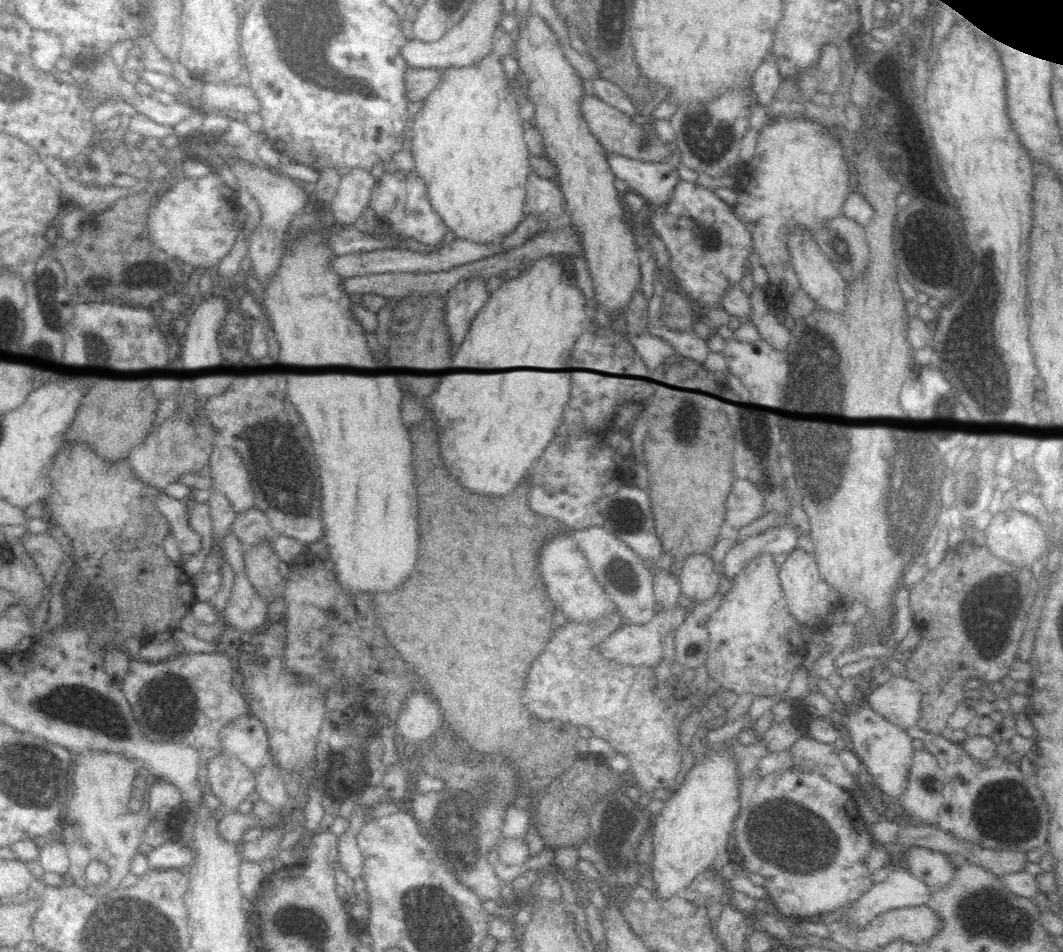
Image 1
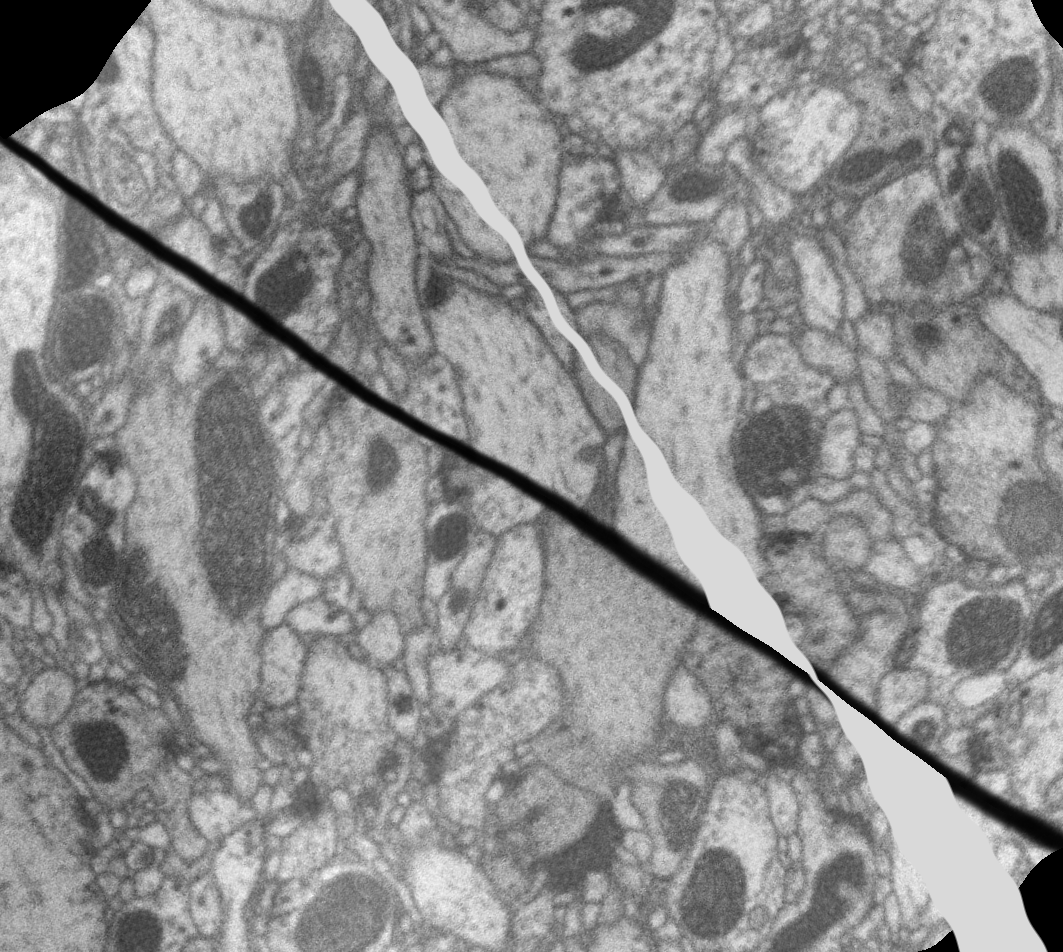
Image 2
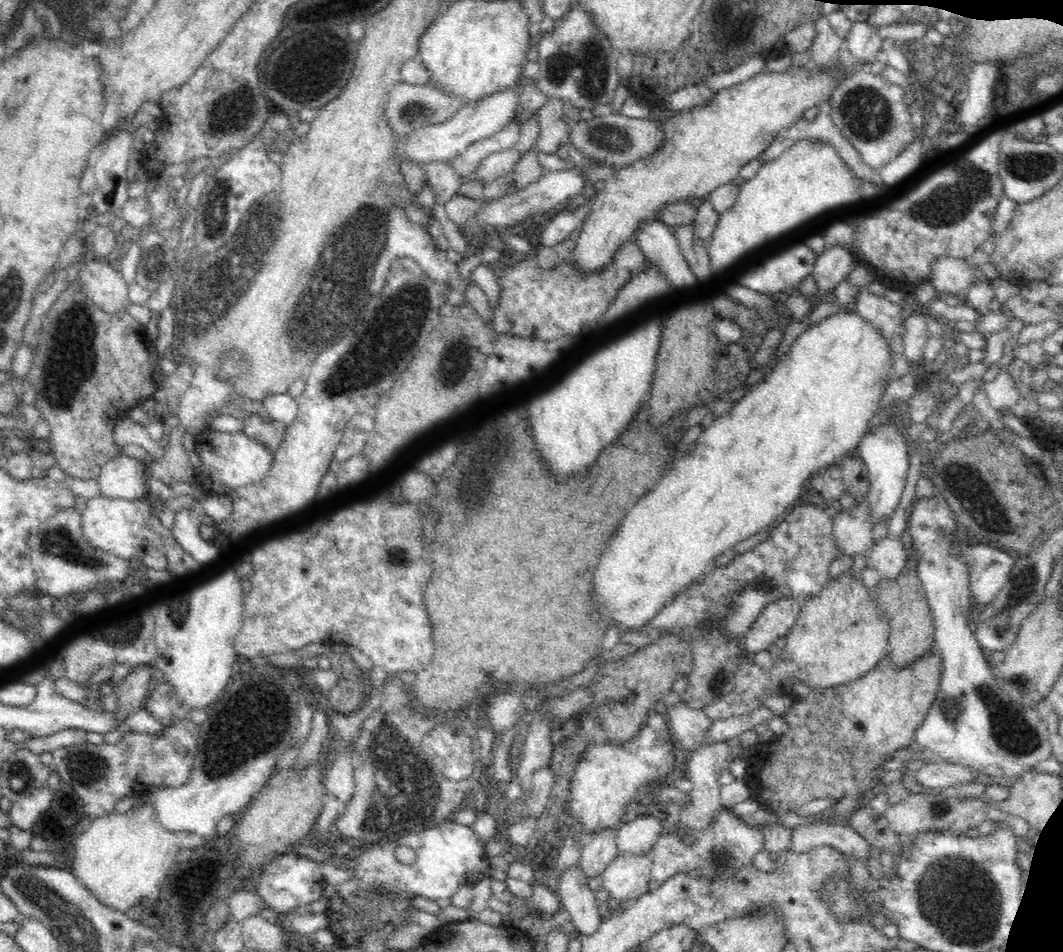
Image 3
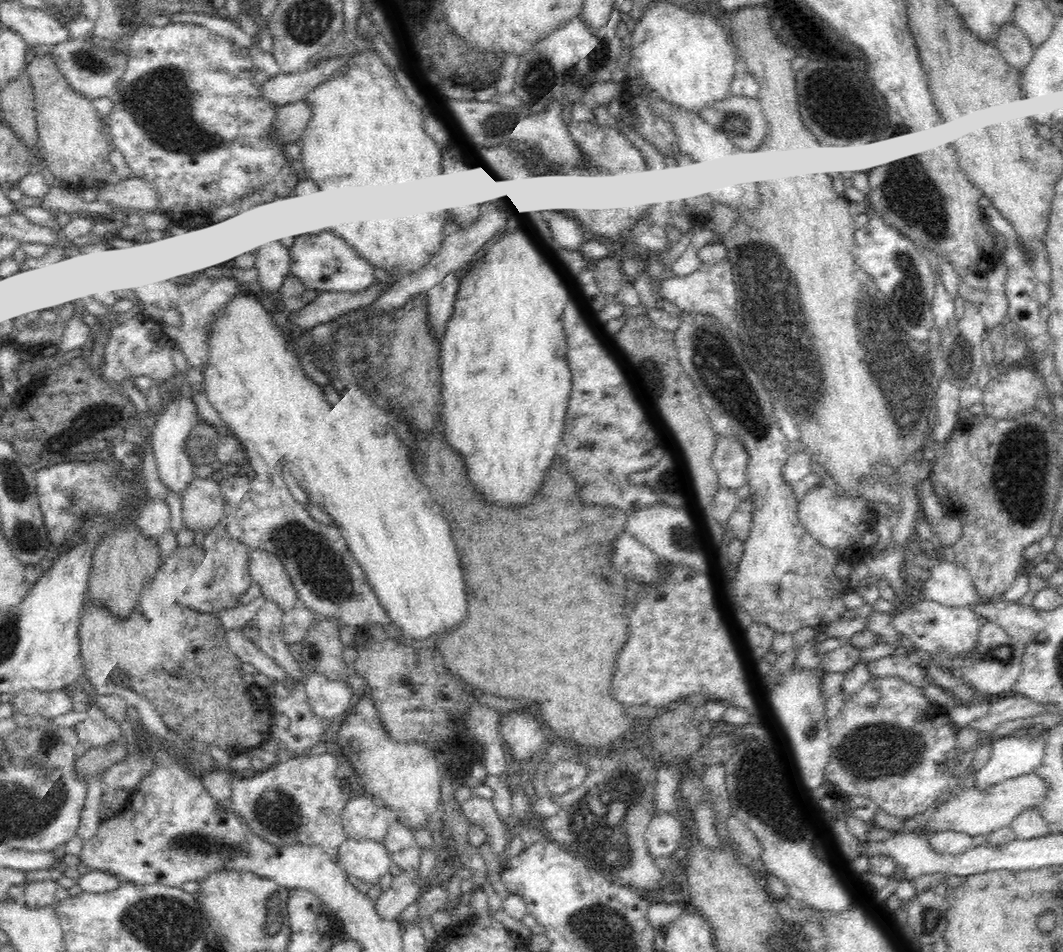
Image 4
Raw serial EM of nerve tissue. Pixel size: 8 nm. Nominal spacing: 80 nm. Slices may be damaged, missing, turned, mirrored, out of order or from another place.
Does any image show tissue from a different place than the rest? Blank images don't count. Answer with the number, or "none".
none

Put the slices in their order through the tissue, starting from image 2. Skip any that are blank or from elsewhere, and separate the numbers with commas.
2, 1, 4, 3

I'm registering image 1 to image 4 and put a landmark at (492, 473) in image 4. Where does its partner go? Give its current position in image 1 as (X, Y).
(473, 445)

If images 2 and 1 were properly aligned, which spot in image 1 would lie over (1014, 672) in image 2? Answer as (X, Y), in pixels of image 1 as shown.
(143, 755)

